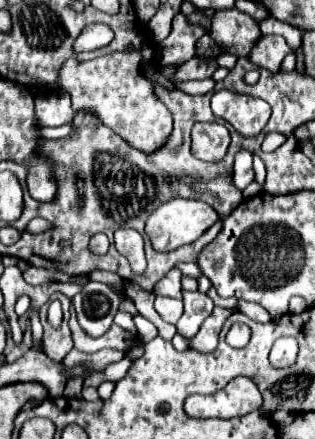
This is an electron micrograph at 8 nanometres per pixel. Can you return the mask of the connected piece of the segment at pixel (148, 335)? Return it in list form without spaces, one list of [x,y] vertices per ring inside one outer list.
[[[135,314],[133,316],[133,322],[135,322],[135,328],[137,328],[137,334],[143,342],[147,340],[153,340],[157,336],[157,328],[153,326],[153,322],[149,322],[147,318],[143,318],[141,314]]]

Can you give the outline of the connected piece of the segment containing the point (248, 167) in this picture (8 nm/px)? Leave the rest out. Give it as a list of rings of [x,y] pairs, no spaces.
[[[241,150],[235,155],[233,181],[240,191],[254,181],[253,161],[250,158],[253,158],[253,155],[247,150]]]

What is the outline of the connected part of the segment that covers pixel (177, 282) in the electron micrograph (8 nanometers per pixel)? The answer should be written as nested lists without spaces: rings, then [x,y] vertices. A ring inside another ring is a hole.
[[[177,268],[169,270],[155,286],[153,292],[159,296],[169,296],[169,298],[181,298],[181,272]]]

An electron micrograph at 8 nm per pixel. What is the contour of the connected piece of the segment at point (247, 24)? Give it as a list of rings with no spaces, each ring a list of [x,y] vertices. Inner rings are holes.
[[[237,8],[215,10],[211,24],[211,38],[229,54],[247,56],[253,44],[259,40],[259,24]]]

